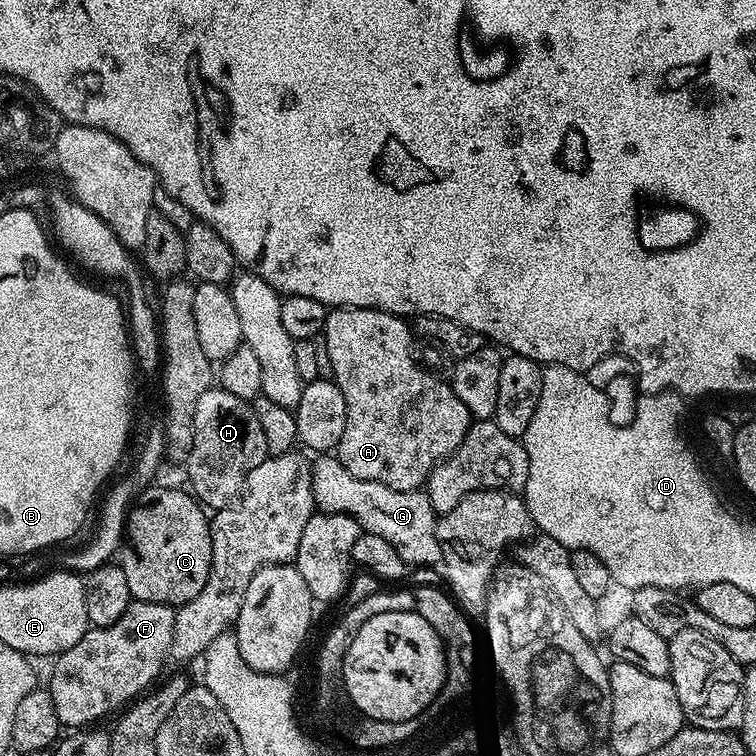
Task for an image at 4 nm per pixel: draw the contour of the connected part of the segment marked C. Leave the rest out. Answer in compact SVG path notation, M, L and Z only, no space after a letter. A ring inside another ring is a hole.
M149 486L135 497L128 511L126 539L118 563L126 574L133 600L179 606L198 598L212 565L212 526L210 516L191 491Z

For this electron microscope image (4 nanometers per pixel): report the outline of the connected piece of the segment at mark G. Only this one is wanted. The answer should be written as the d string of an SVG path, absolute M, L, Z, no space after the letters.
M324 454L317 464L311 465L312 503L322 512L344 512L359 522L361 529L386 538L403 558L405 565L436 564L442 561L442 550L436 533L438 514L430 506L427 491L390 490L382 482L370 482L366 478L354 478L342 466L335 455Z

